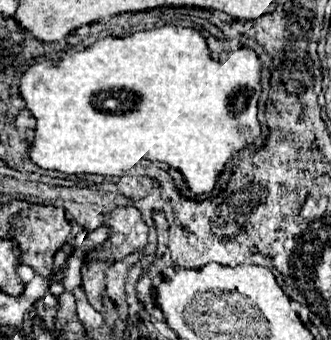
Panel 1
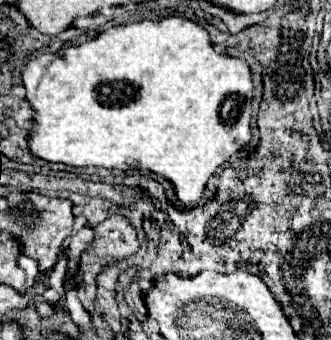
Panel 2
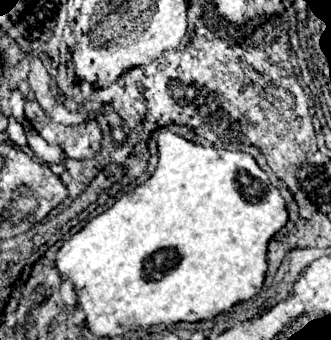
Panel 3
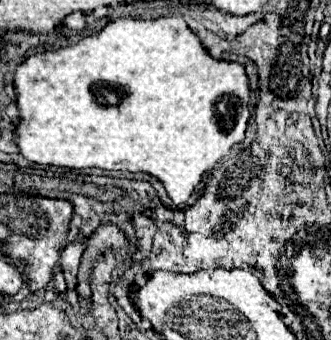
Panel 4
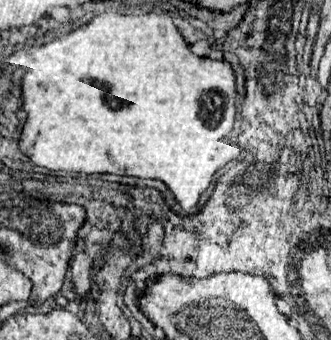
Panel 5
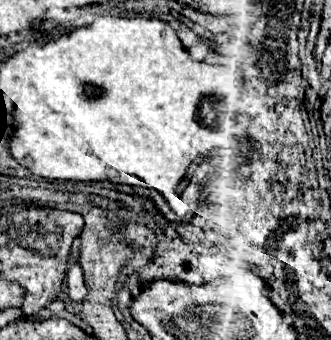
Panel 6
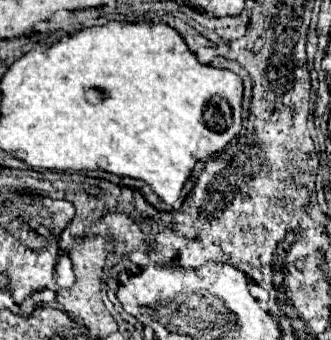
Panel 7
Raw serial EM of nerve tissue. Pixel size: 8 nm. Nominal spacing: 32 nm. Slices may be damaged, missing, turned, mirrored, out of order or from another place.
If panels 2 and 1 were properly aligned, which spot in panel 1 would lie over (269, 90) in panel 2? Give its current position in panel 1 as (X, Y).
(275, 81)

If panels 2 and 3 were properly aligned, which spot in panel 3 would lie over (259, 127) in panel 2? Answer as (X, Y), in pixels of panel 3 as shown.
(267, 157)

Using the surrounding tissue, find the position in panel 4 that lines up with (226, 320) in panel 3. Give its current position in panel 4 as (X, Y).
(138, 10)

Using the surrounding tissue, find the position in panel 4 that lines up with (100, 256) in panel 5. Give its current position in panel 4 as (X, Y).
(88, 251)

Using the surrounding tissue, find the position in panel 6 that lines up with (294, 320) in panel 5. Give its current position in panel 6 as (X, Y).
(292, 317)

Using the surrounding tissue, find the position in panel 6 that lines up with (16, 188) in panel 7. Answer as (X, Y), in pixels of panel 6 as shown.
(25, 200)

